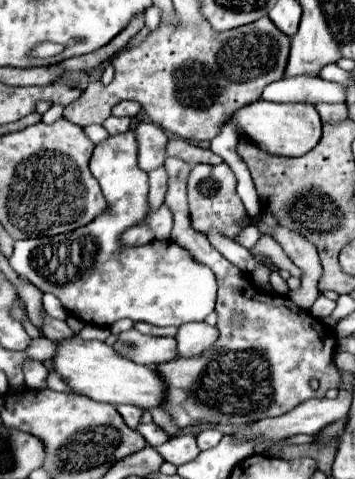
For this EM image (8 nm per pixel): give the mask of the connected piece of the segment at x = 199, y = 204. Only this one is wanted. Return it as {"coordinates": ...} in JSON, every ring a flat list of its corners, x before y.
{"coordinates":[[226,163,220,165,196,165,188,177,188,203,190,217,196,231,208,233,216,229,220,235,228,239,236,239,236,235,244,229,240,223,248,217,242,199,236,193,236,177]]}

